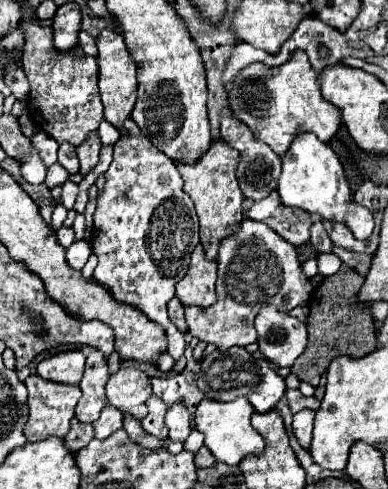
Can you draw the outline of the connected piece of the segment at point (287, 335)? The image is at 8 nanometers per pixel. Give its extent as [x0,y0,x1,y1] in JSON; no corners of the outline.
[256,305,308,367]

